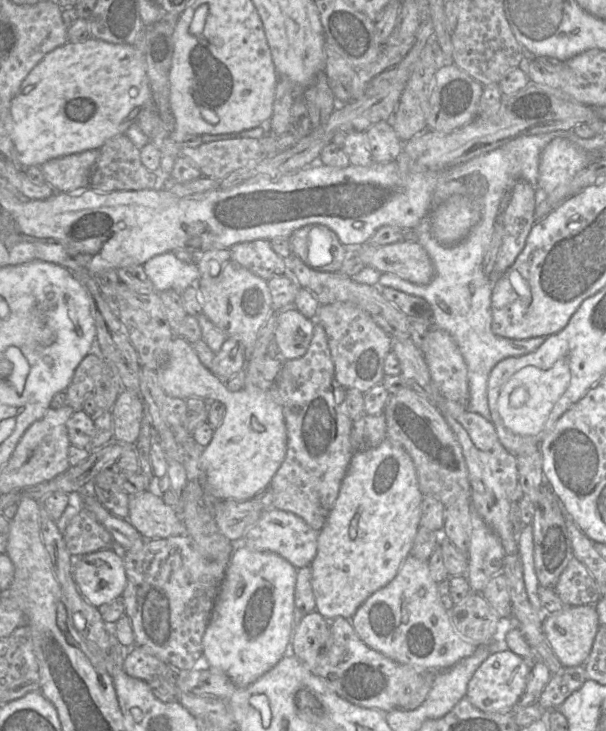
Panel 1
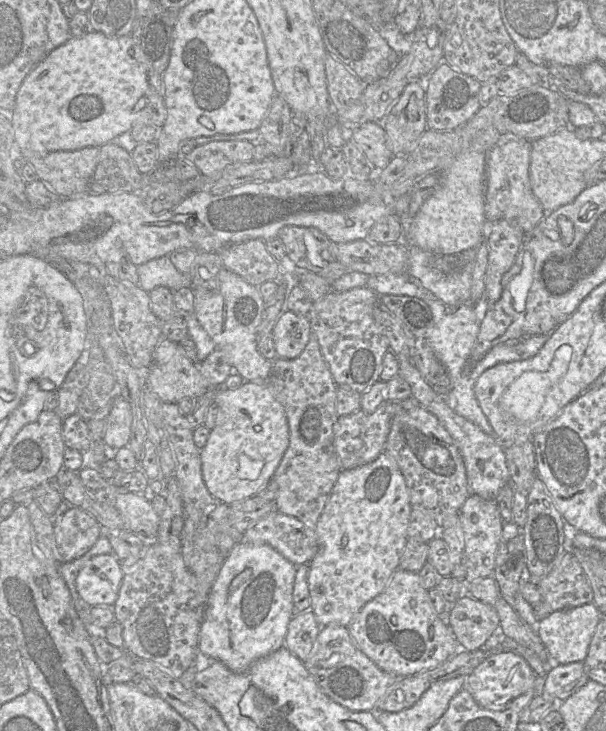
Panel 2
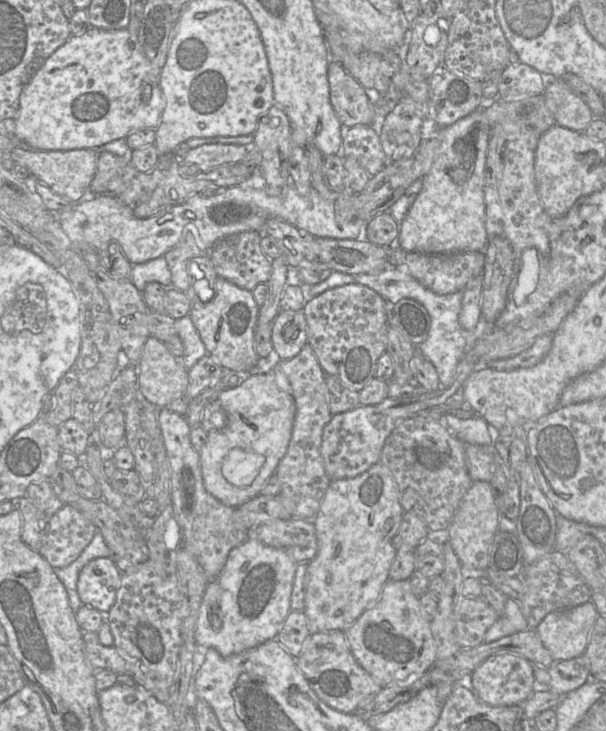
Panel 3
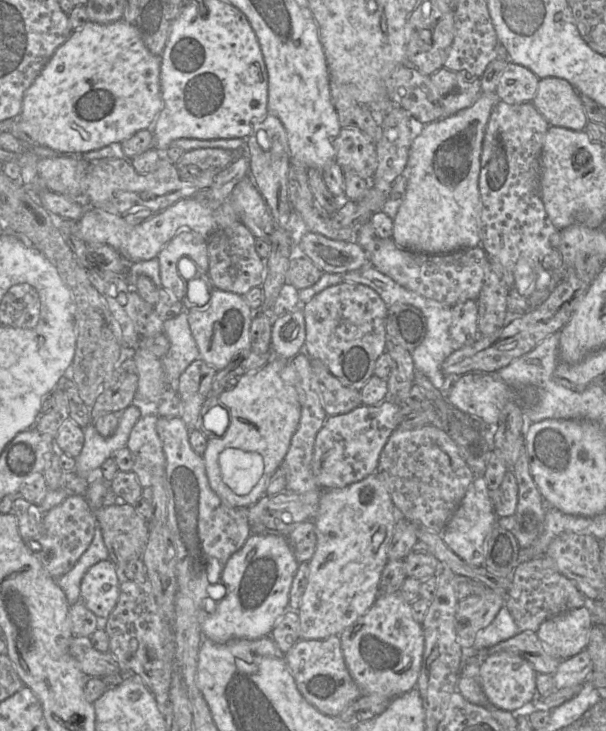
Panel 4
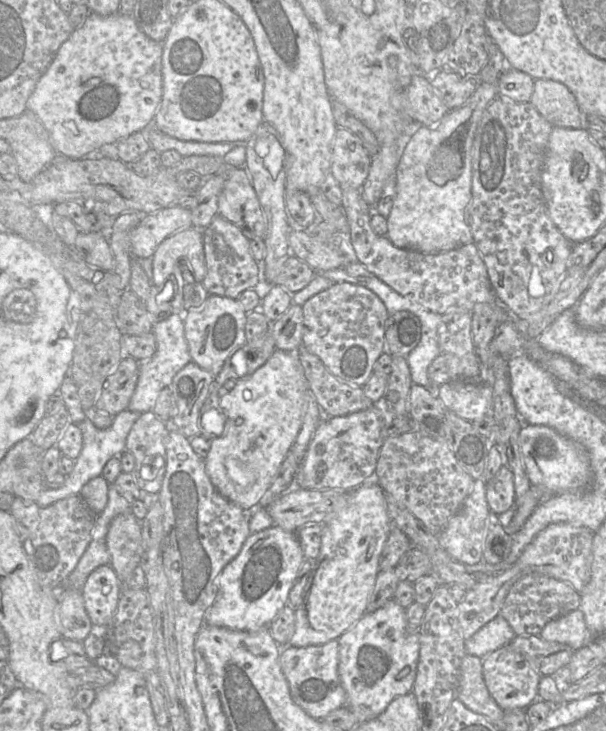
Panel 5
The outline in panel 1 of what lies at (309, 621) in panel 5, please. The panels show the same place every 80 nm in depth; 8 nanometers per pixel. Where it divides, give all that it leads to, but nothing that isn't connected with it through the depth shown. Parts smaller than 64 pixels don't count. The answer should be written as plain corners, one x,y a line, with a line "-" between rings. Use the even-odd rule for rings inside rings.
388,438
373,449
354,453
334,506
318,532
317,553
309,565
316,600
315,611
330,621
337,617
351,620
369,596
393,580
410,555
420,528
423,499
410,456

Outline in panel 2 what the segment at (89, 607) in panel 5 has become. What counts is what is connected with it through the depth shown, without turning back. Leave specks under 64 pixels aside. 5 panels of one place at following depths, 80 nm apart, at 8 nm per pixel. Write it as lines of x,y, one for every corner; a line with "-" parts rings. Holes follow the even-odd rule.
101,554
85,563
75,579
75,585
85,606
113,605
122,579
119,560
113,554

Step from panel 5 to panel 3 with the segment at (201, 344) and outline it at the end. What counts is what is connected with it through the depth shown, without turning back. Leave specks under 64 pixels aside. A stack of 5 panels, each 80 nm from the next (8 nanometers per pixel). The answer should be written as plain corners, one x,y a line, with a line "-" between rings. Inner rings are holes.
217,277
214,297
209,302
202,302
194,290
196,281
196,279
191,279
187,289
187,298
194,301
189,315
207,354
217,364
233,372
250,372
259,362
259,356
254,348
254,331
257,325
259,306
256,304
252,292

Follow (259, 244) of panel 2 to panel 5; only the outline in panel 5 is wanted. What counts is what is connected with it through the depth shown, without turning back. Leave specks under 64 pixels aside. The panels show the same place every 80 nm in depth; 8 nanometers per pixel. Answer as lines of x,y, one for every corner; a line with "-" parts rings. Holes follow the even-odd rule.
215,216
202,230
202,238
207,265
203,286
209,295
238,299
244,291
255,289
262,284
263,264
260,265
254,259
250,240
237,226
220,216

